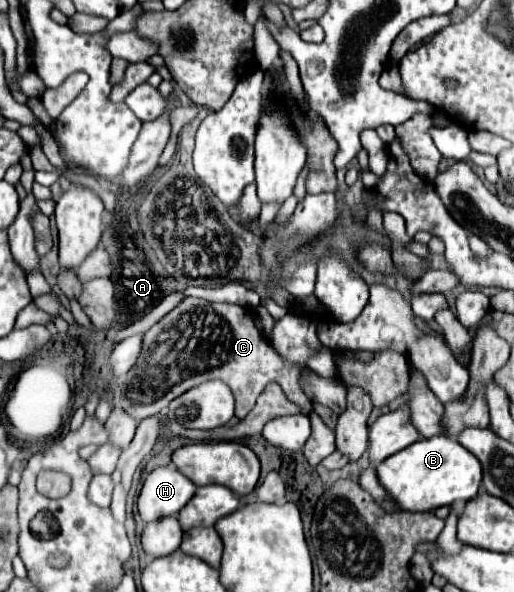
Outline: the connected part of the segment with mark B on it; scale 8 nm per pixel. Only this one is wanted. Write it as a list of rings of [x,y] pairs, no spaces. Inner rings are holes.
[[[434,436],[434,438],[422,438],[408,448],[392,454],[384,462],[376,466],[376,474],[380,480],[380,486],[386,490],[386,494],[392,498],[396,508],[404,512],[430,512],[440,506],[450,506],[454,500],[472,500],[478,494],[480,480],[482,480],[482,466],[480,462],[456,440],[448,436]]]

